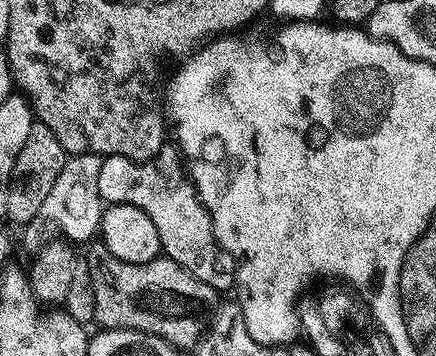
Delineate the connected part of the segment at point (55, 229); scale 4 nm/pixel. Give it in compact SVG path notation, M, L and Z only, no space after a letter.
M73 155L65 158L62 173L58 173L58 181L54 181L49 196L42 201L38 216L23 228L26 246L42 249L62 236L59 235L60 231L69 244L84 245L99 232L102 214L102 200L98 193L100 161L99 155Z

